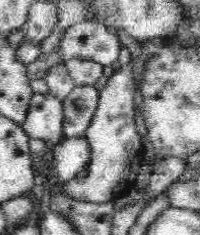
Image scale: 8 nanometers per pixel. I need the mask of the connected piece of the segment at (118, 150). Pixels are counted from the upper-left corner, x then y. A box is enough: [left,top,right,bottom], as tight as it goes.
[65,39,158,203]

